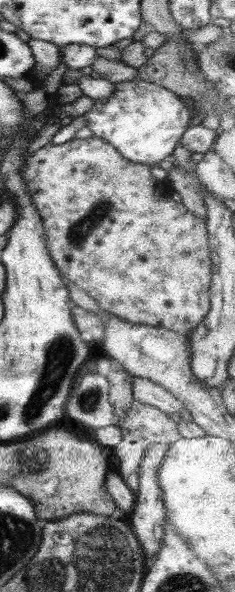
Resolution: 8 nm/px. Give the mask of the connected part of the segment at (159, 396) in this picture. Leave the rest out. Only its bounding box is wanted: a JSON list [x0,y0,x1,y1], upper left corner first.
[130,377,182,413]

